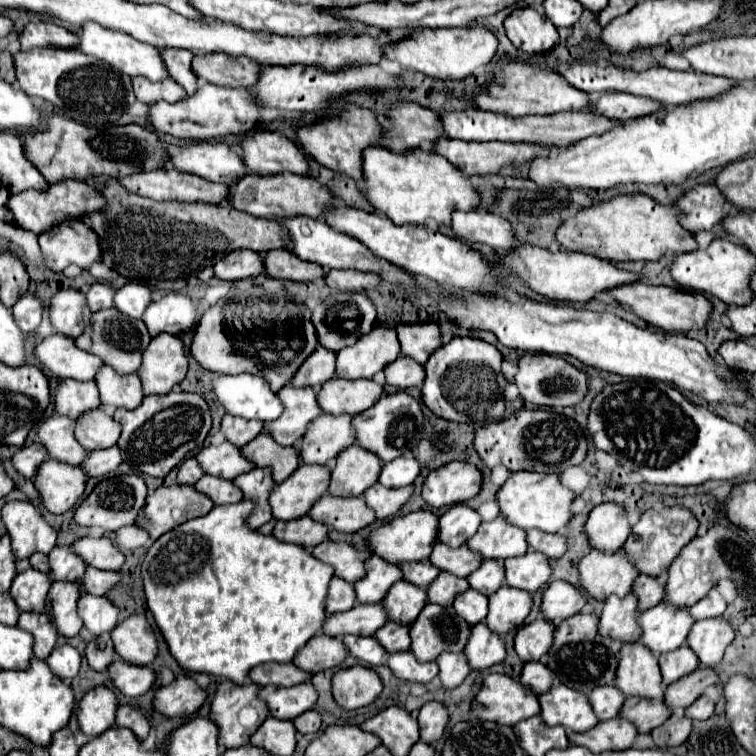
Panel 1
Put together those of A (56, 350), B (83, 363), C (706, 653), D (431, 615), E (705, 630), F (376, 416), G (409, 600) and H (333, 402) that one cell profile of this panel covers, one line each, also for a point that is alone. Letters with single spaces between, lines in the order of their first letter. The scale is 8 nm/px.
A B
C E
D
F
G
H

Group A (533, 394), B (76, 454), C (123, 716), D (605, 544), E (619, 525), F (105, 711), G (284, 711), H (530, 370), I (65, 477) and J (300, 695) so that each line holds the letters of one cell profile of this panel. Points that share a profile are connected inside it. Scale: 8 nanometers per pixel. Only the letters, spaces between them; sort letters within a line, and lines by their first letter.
A H
B
C
D E
F
G J
I

